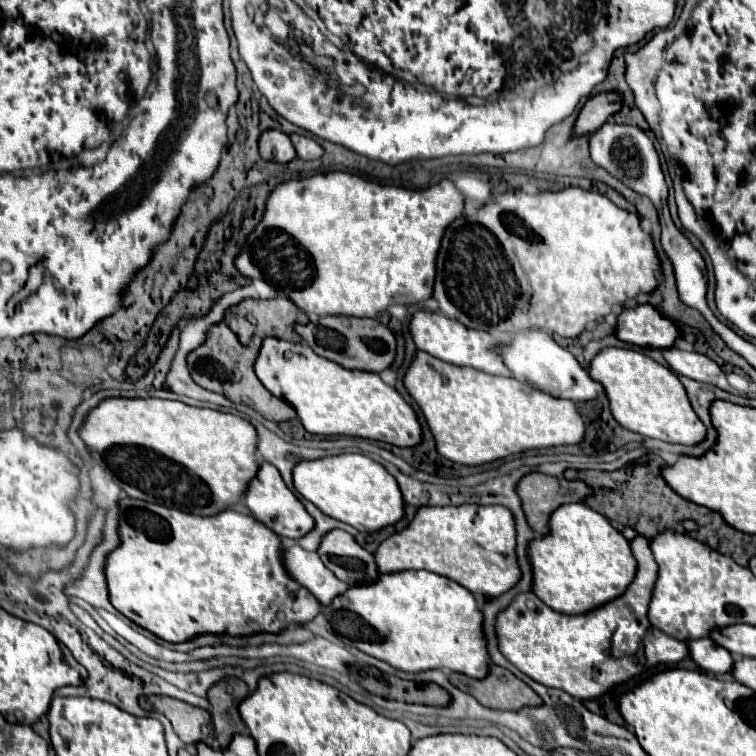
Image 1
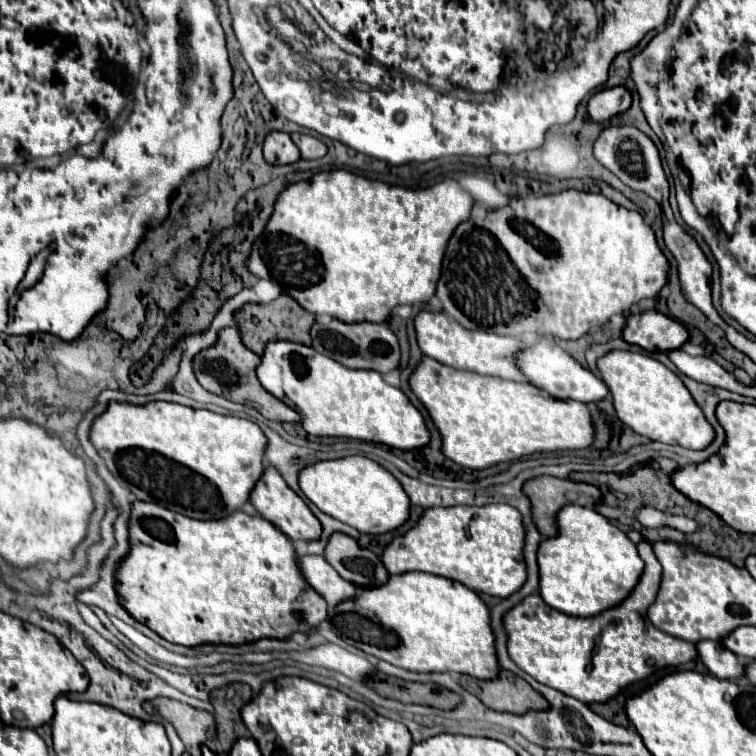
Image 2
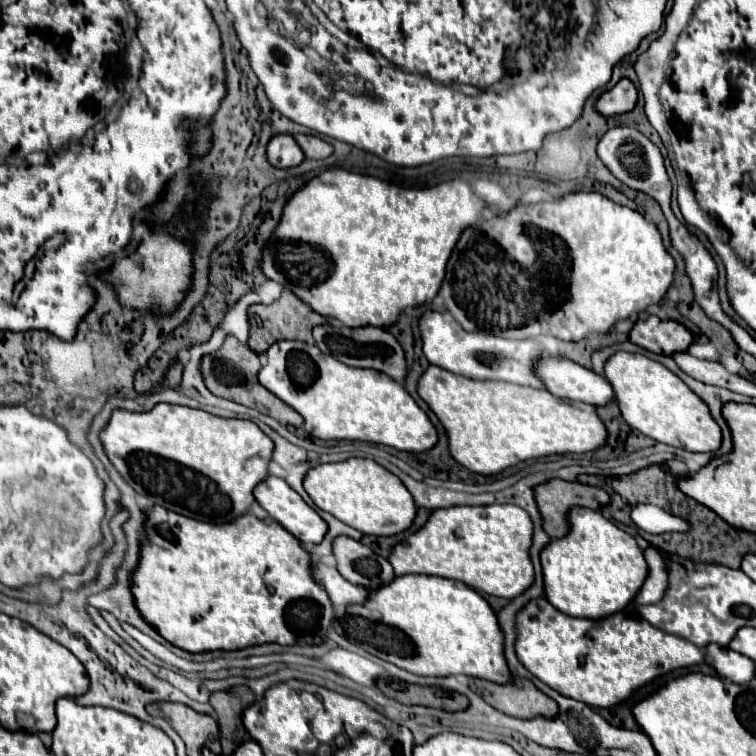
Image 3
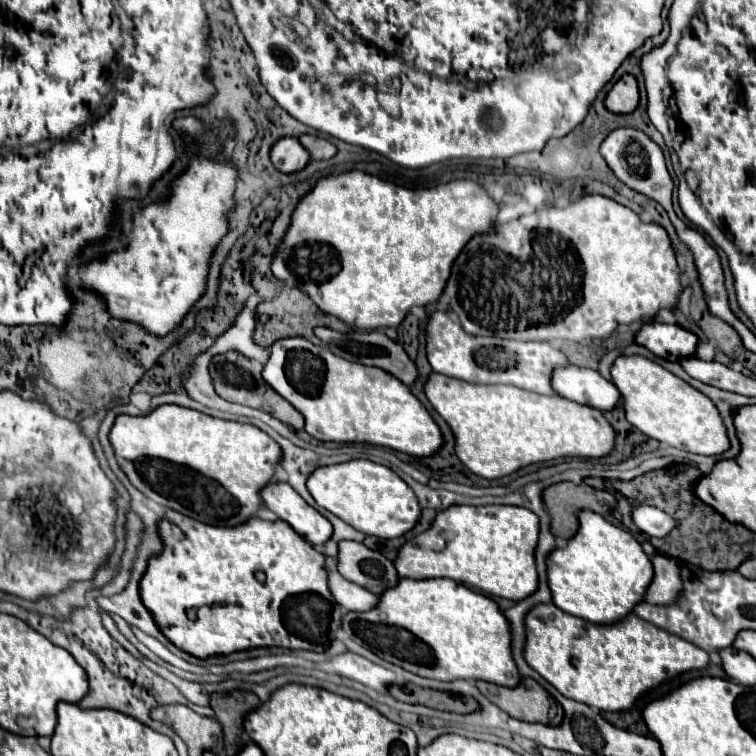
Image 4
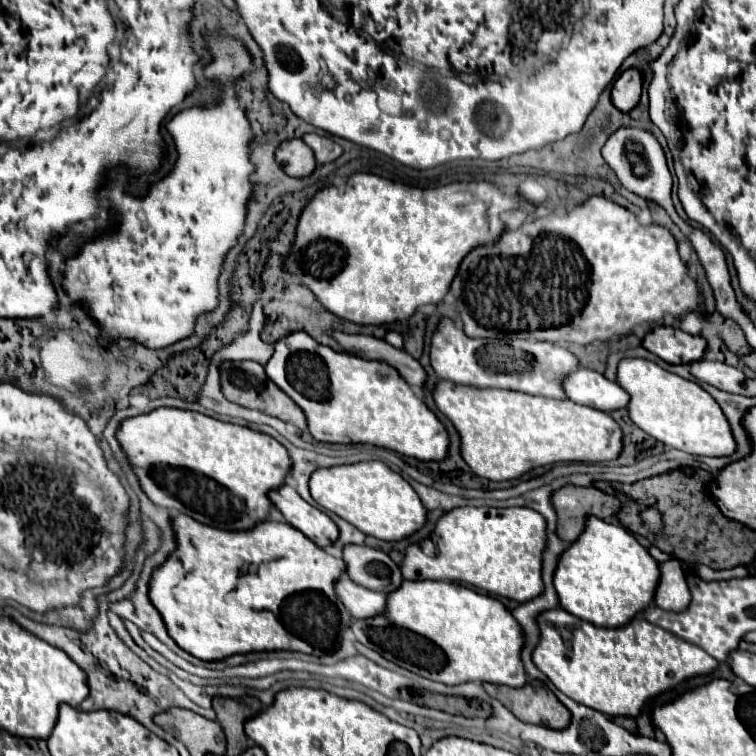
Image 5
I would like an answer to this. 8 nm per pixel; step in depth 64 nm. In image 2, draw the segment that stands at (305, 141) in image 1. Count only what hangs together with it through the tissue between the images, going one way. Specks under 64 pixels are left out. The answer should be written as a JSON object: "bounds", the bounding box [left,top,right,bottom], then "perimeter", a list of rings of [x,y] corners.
{"bounds":[292,134,326,160],"perimeter":[[[292,134],[292,142],[298,146],[302,158],[306,160],[314,160],[314,158],[322,158],[326,154],[326,146],[308,134]]]}

